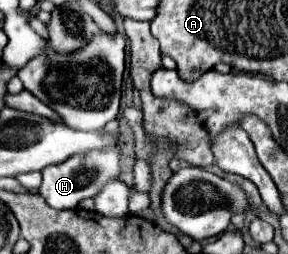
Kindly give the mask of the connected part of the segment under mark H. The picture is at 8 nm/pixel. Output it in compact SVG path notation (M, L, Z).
M113 147L107 151L93 151L87 155L73 155L61 165L45 167L41 173L43 173L43 183L39 187L39 193L45 197L45 201L53 209L75 209L83 199L93 197L103 187L103 183L119 177L121 173L119 151Z

